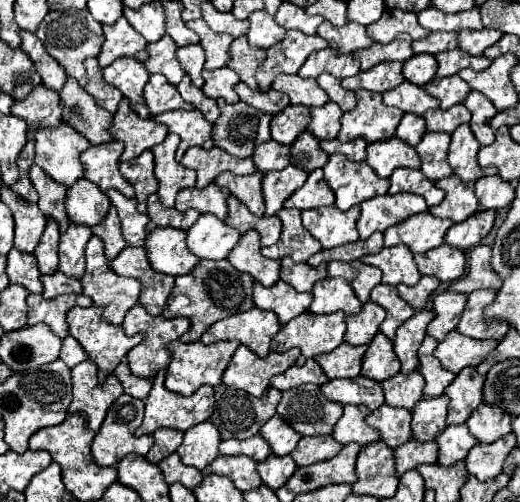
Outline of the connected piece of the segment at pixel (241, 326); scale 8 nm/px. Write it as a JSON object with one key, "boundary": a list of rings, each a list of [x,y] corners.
{"boundary":[[[251,308],[239,316],[215,322],[203,336],[203,344],[215,344],[221,340],[239,340],[243,346],[253,350],[257,356],[269,354],[269,344],[281,330],[277,314],[271,310]]]}

